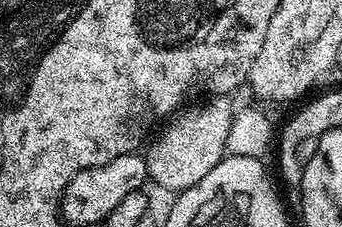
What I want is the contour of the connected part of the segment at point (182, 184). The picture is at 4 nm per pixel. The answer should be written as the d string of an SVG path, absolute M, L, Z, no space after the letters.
M207 100L204 106L195 106L192 110L184 109L176 113L166 123L167 131L151 146L151 151L146 151L147 173L152 183L164 186L167 190L182 192L201 180L201 176L209 176L213 168L227 154L226 137L233 117L233 106L227 100Z

